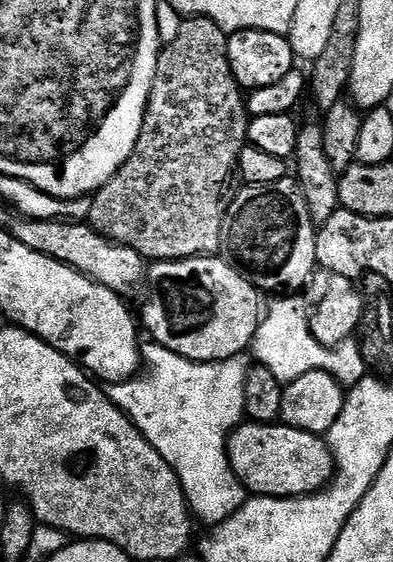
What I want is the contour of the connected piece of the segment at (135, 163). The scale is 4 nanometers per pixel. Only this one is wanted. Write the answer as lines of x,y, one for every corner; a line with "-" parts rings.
190,16
182,19
179,34
175,34
175,42
164,45
160,56
157,57
157,69
151,86
149,105
145,108
143,130
139,134
139,142
135,142
135,150
131,154
131,158
127,158
123,167
92,197
93,205
88,223
92,224
99,234
103,234
107,239
112,240
114,244
131,246
131,250
135,250
140,256
144,256
146,261
189,260
193,256
212,256
220,253
223,218
231,206
235,189
239,184
237,163
239,162
239,154
247,146
249,121
251,119
247,111
246,97
243,95
242,89
238,88
237,80
231,74
231,66
227,58
228,45
229,36
226,32
218,24
208,20
206,16

